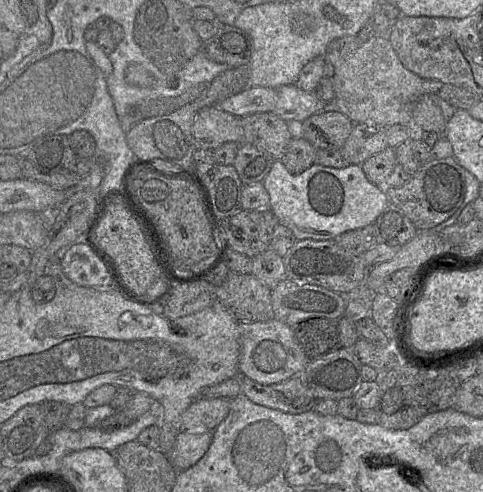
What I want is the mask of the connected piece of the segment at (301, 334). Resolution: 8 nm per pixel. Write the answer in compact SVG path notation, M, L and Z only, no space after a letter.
M310 318L290 327L297 343L309 359L316 359L343 348L338 322L335 320Z

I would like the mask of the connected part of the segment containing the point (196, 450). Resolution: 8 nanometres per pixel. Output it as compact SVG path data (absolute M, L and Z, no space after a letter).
M182 430L176 436L175 443L167 455L178 470L185 470L196 464L207 452L213 438L213 431L187 432Z

